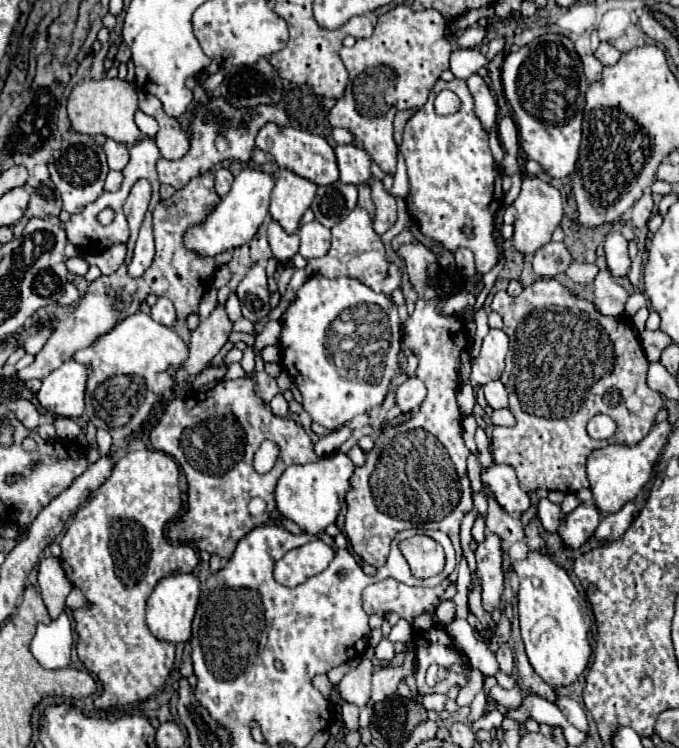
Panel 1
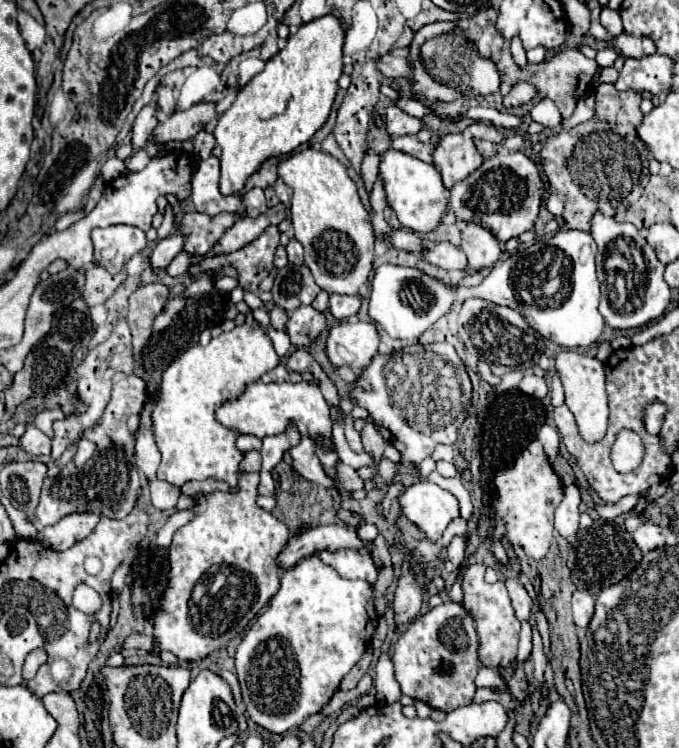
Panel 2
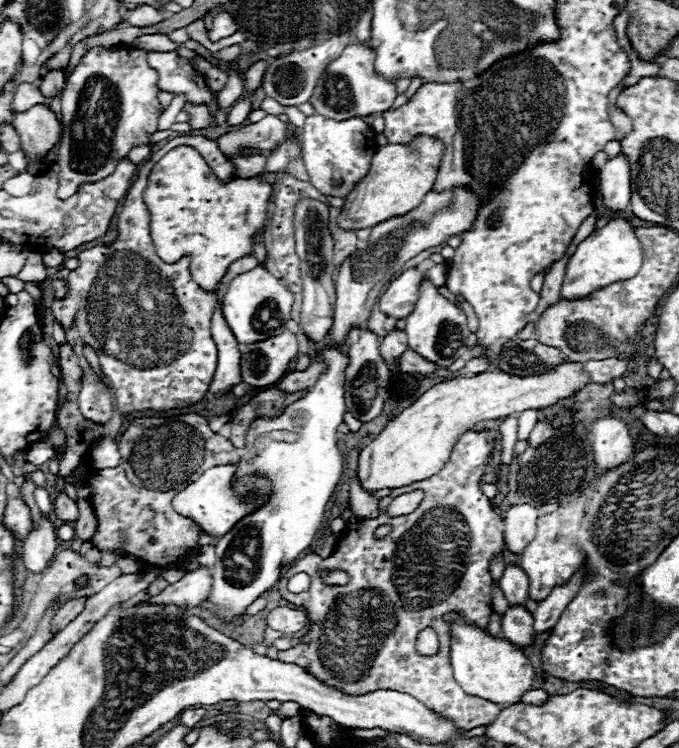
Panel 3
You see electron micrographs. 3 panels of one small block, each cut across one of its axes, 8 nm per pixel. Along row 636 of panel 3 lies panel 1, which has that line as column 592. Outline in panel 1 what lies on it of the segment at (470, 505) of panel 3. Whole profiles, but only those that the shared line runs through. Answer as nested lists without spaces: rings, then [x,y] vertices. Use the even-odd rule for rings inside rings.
[[[542,278],[534,282],[516,298],[508,296],[506,290],[496,292],[492,310],[504,318],[502,330],[510,338],[506,370],[500,380],[510,396],[508,410],[516,418],[512,428],[494,428],[494,462],[510,464],[518,474],[520,488],[526,492],[546,488],[560,490],[564,494],[576,494],[580,488],[588,488],[584,472],[588,454],[596,448],[608,446],[610,442],[628,446],[638,444],[650,432],[654,426],[654,416],[662,408],[662,396],[656,390],[650,390],[646,384],[648,360],[640,338],[628,320],[602,316],[590,300],[576,296],[554,278]],[[598,412],[612,416],[618,424],[616,434],[610,440],[594,440],[586,432],[586,422]]]

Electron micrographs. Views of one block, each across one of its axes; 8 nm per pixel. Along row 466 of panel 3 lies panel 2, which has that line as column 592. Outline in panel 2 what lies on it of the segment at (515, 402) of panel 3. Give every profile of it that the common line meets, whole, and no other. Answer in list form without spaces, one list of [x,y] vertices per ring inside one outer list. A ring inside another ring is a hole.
[[[562,350],[556,354],[554,368],[562,380],[566,392],[566,406],[576,416],[578,430],[586,442],[598,442],[608,428],[608,396],[604,390],[604,364],[596,358],[578,354],[574,350]]]

